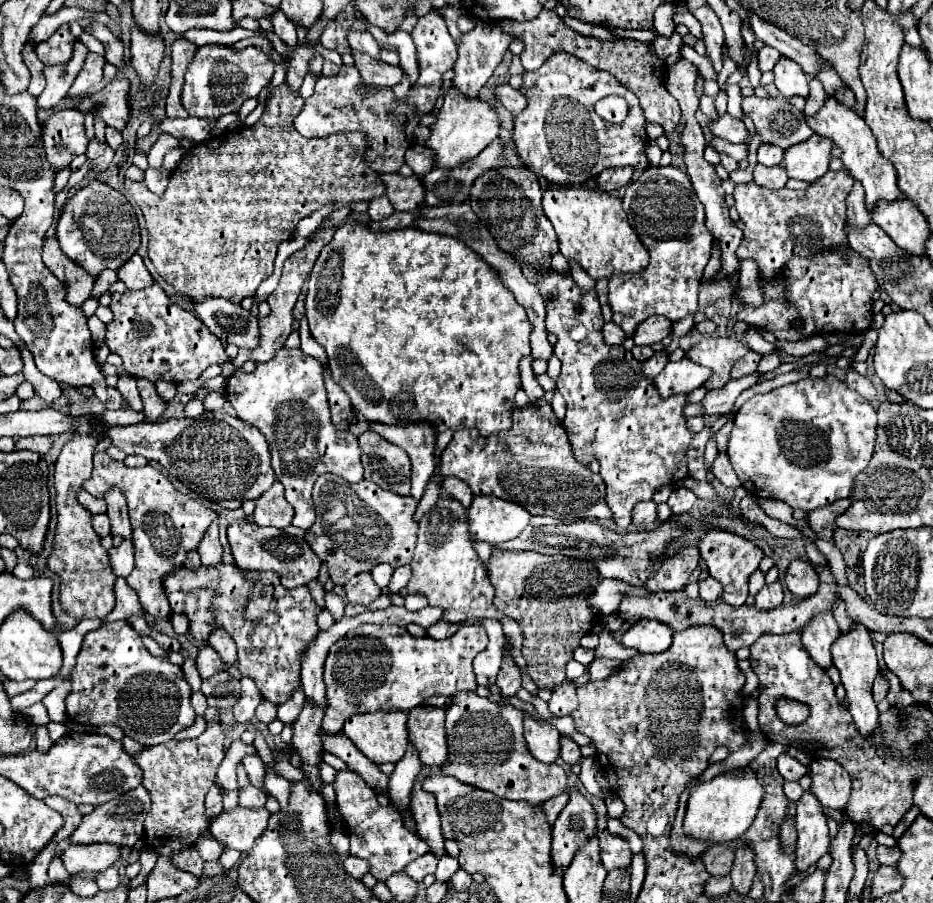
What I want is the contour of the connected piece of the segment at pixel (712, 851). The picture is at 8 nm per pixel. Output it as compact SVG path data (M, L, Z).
M730 842L730 846L716 844L716 846L710 846L702 854L704 866L708 872L712 872L712 876L728 876L730 874L730 868L734 862L734 846L736 846L734 842Z

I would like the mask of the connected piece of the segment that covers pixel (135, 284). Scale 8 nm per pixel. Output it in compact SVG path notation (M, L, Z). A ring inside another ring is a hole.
M136 252L136 256L132 256L132 260L128 260L128 264L124 264L124 268L120 268L120 272L116 272L118 278L126 284L128 290L140 290L146 288L154 282L154 278L150 276L150 272L146 270L142 256Z

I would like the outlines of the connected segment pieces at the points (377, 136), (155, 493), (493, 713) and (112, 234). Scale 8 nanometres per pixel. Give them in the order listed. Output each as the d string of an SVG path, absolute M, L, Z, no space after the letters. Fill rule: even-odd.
M428 12L418 20L412 30L412 40L416 46L420 76L404 98L398 98L392 88L372 88L372 84L364 84L360 72L354 66L342 64L338 74L318 78L314 94L294 118L294 128L304 138L324 138L334 132L364 132L372 144L366 152L370 168L382 174L398 172L400 166L406 164L404 154L414 142L414 128L420 124L422 116L434 110L438 90L442 86L442 74L454 66L458 56L456 42L438 12ZM358 92L364 92L366 98L360 98Z
M100 452L94 456L94 470L90 480L84 482L84 490L96 498L102 498L104 492L112 486L122 488L128 500L128 514L132 522L136 566L126 582L138 592L140 604L152 618L170 620L172 608L168 608L168 596L164 596L164 576L176 568L182 568L188 554L198 550L204 532L216 518L216 512L178 492L172 482L150 464L144 468L128 468L124 462L112 460L106 452Z
M456 692L446 710L448 762L440 766L442 774L454 776L468 786L480 786L500 798L526 800L530 804L544 804L548 798L564 792L564 770L556 764L542 764L530 756L522 736L522 722L524 712L514 706L490 702L476 692Z
M92 178L64 204L56 238L60 240L62 250L74 262L86 268L92 276L98 276L98 272L104 268L118 270L138 250L140 228L130 202L106 182Z

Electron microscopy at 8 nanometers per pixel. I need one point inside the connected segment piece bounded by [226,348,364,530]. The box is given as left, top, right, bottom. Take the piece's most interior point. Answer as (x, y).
(285, 398)

